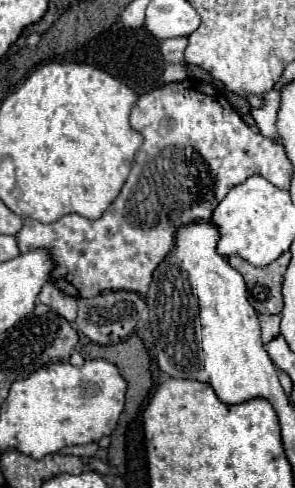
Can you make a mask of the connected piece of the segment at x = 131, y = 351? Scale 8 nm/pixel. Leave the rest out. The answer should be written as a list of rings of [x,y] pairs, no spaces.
[[[137,335],[127,337],[117,345],[95,345],[87,343],[81,349],[81,355],[87,359],[107,359],[119,367],[119,373],[129,383],[125,413],[139,413],[145,397],[151,391],[151,373],[149,373],[149,355],[143,341]]]

